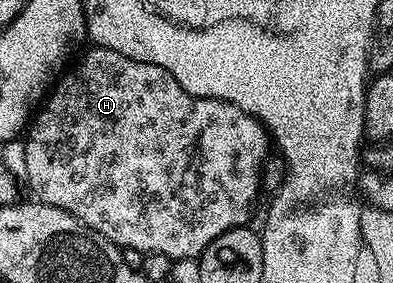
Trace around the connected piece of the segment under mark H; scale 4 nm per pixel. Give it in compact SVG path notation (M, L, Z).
M96 45L90 48L73 68L70 66L53 84L28 124L27 134L23 139L26 145L26 173L23 179L25 183L29 182L29 187L33 190L32 198L36 202L71 213L80 223L95 229L95 233L107 237L119 248L137 249L144 256L163 253L172 260L198 258L207 249L207 245L215 241L215 237L236 227L246 226L250 222L253 202L261 191L261 167L271 154L271 136L265 126L255 116L249 115L233 103L222 99L195 97L187 93L187 89L183 89L183 85L179 85L179 81L175 81L175 77L167 73L167 69L159 69L159 65L131 61L131 57L115 53L115 49Z

